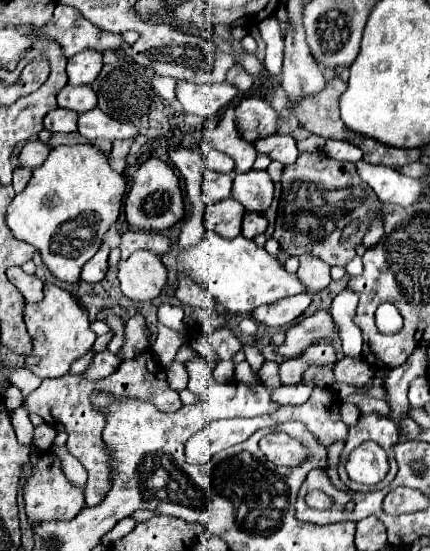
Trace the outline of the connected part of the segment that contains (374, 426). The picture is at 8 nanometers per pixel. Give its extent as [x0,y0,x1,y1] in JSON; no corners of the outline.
[341,414,399,468]

